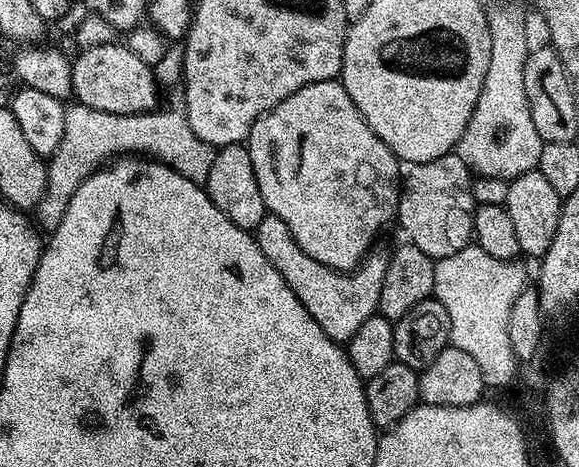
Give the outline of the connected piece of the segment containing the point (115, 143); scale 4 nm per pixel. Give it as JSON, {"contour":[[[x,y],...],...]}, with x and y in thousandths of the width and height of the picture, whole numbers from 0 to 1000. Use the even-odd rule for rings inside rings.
{"contour":[[[135,223],[117,225],[112,233],[112,283],[105,291],[105,308],[98,308],[85,334],[78,411],[60,439],[59,473],[69,495],[95,493],[98,480],[105,480],[105,463],[112,463],[112,445],[119,445],[119,428],[126,428],[126,411],[140,403],[149,381],[207,334],[252,334],[283,347],[320,377],[320,385],[354,394],[368,362],[371,323],[373,315],[354,308],[354,300],[326,274],[321,242],[309,231],[269,231],[252,244],[197,244]]]}

